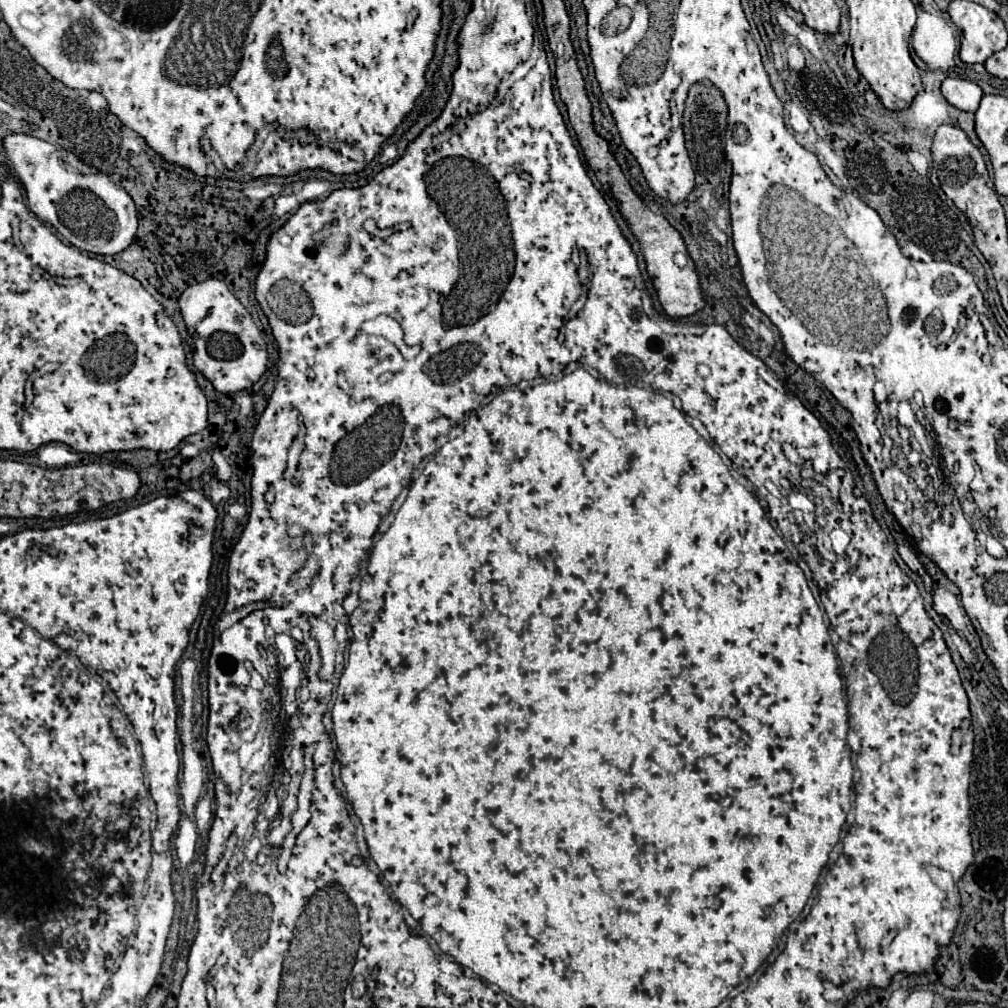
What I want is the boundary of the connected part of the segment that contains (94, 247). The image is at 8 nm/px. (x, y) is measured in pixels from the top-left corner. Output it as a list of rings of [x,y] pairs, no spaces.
[[[25,133],[5,135],[3,147],[25,187],[29,209],[41,221],[51,223],[71,245],[95,255],[115,255],[131,245],[137,233],[135,203],[105,173],[85,165],[69,151]]]

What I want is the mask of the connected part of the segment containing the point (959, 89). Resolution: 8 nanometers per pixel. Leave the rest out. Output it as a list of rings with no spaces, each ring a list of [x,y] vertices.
[[[947,77],[941,83],[941,91],[943,91],[943,97],[961,111],[977,111],[983,95],[979,85],[965,81],[961,77]]]

